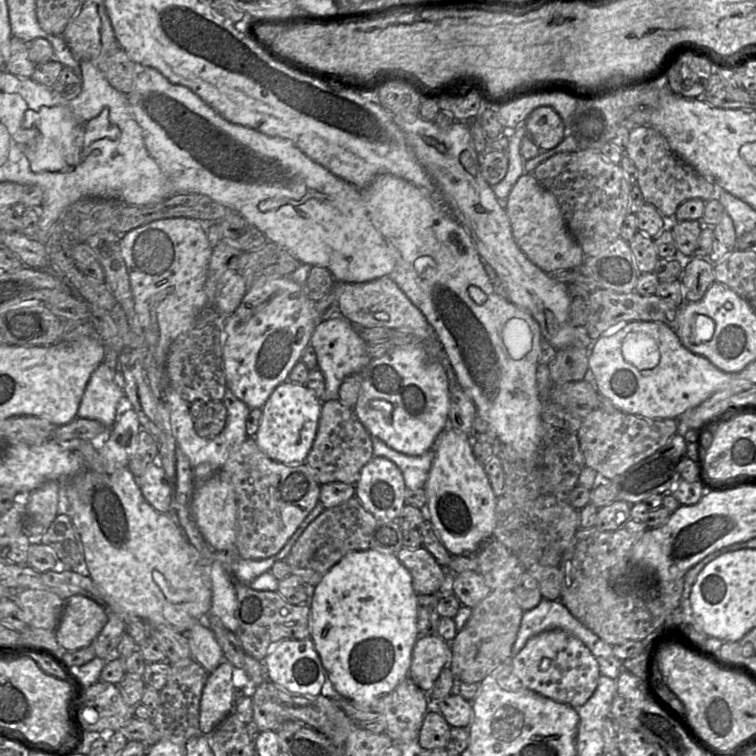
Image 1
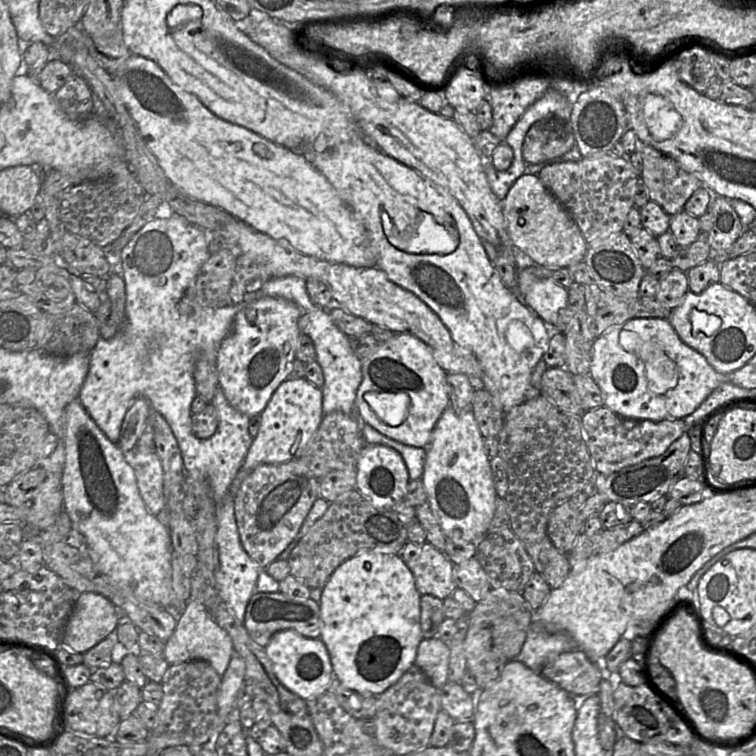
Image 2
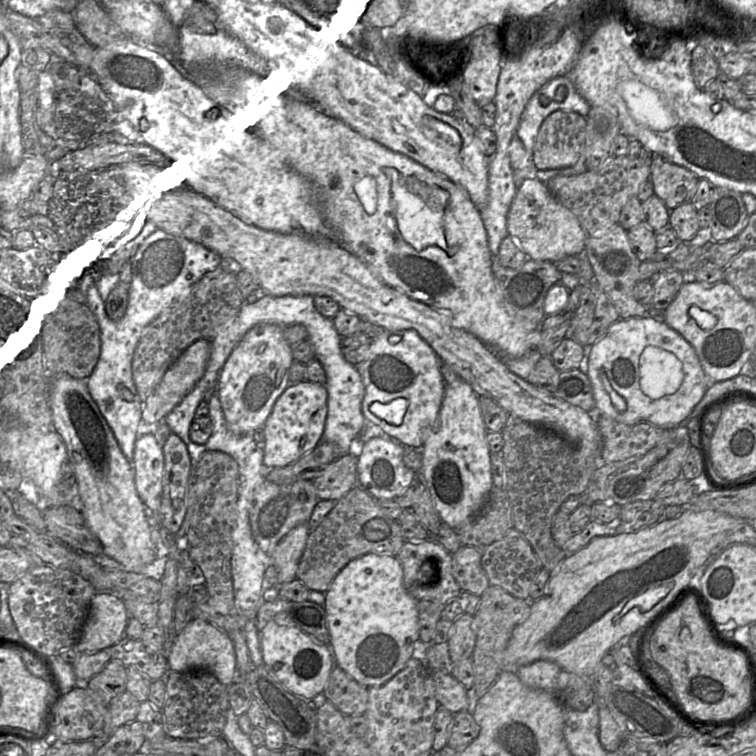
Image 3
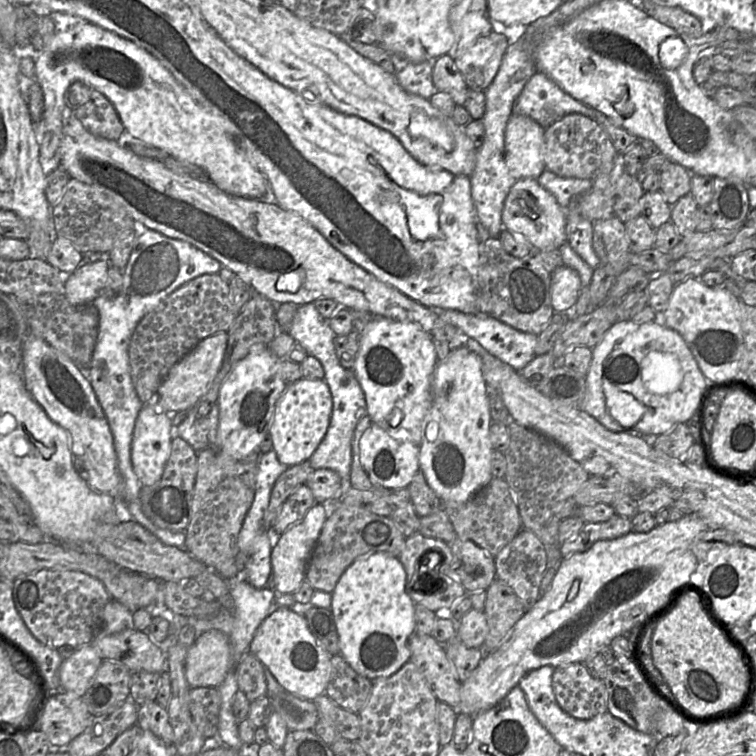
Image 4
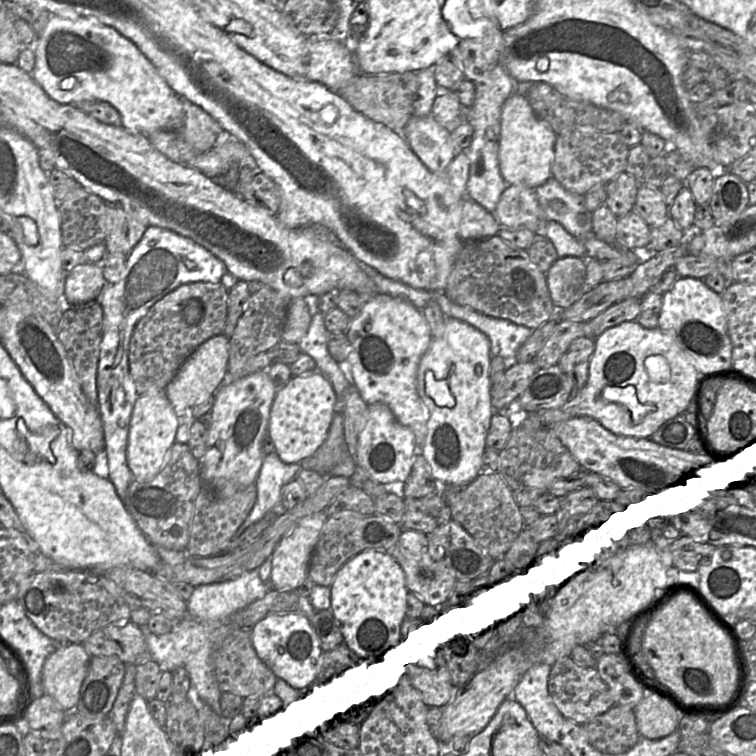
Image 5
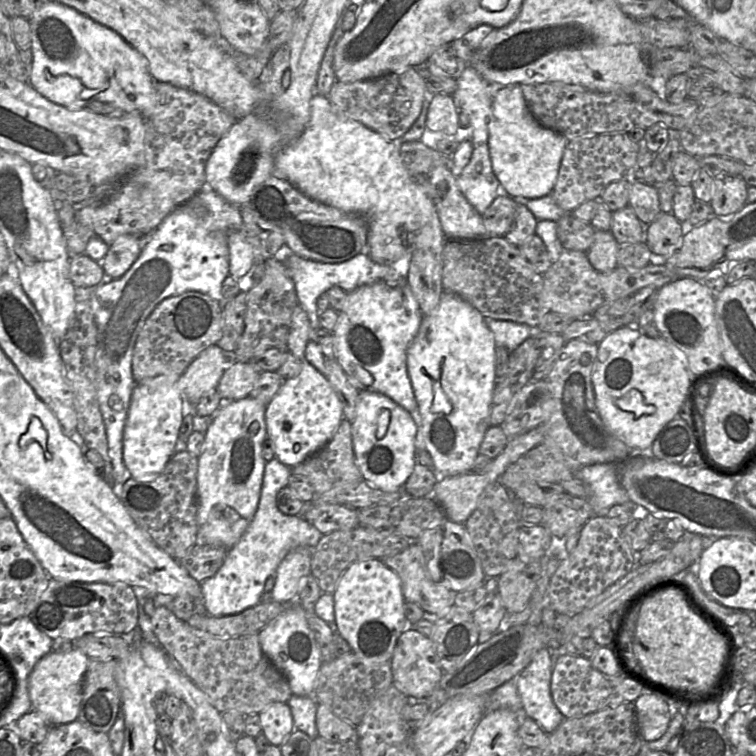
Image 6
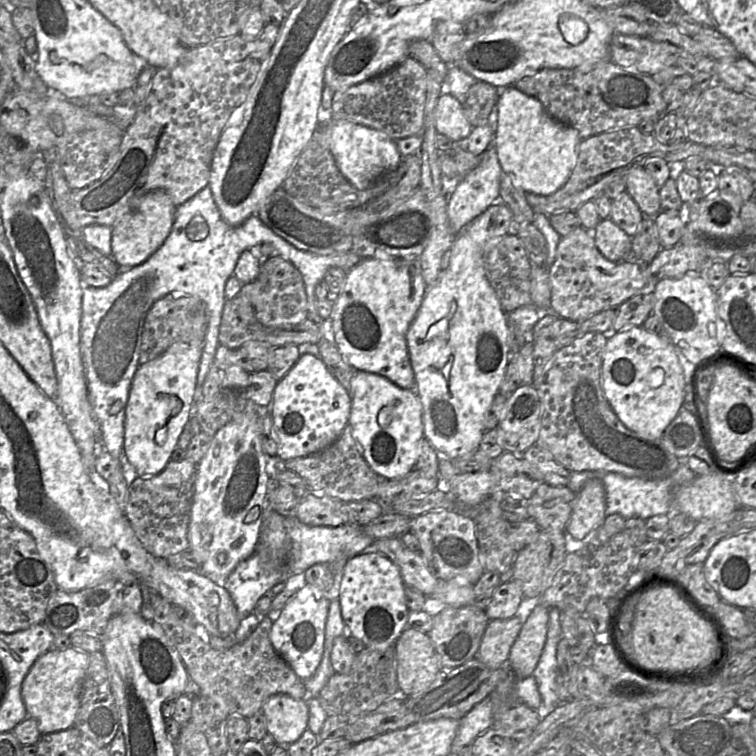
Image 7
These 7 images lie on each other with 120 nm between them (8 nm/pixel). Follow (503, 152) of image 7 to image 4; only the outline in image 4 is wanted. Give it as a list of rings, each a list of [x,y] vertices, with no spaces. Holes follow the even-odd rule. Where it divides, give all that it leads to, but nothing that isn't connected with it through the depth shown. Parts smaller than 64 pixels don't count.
[[[513,113],[506,126],[504,157],[516,180],[538,180],[546,169],[545,128],[528,116]]]

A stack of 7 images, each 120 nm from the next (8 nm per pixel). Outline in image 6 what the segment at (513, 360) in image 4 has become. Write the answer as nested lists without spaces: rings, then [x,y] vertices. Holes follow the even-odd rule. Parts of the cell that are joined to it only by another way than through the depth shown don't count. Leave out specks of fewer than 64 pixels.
[[[485,317],[487,326],[495,335],[496,347],[503,346],[514,351],[521,343],[531,336],[536,335],[536,328],[511,320],[500,320],[491,317]]]

